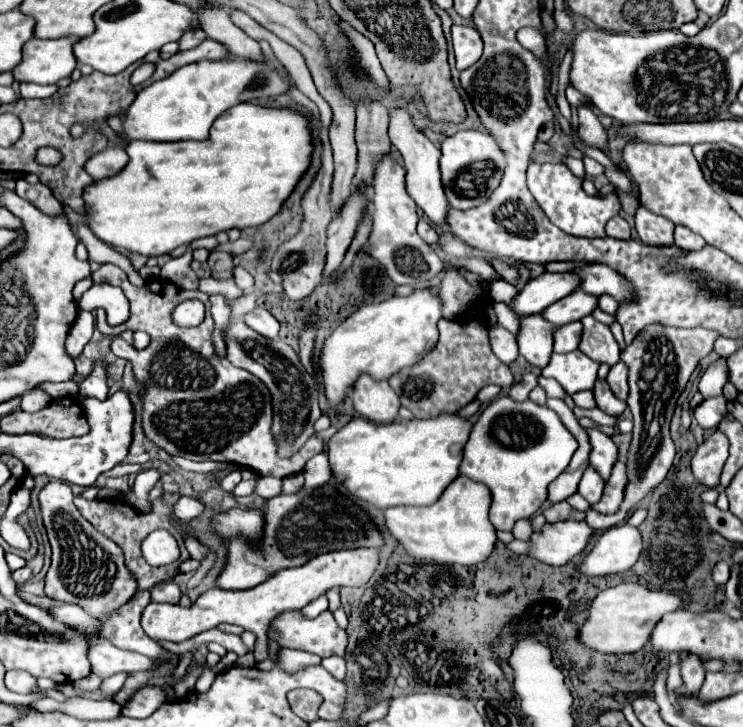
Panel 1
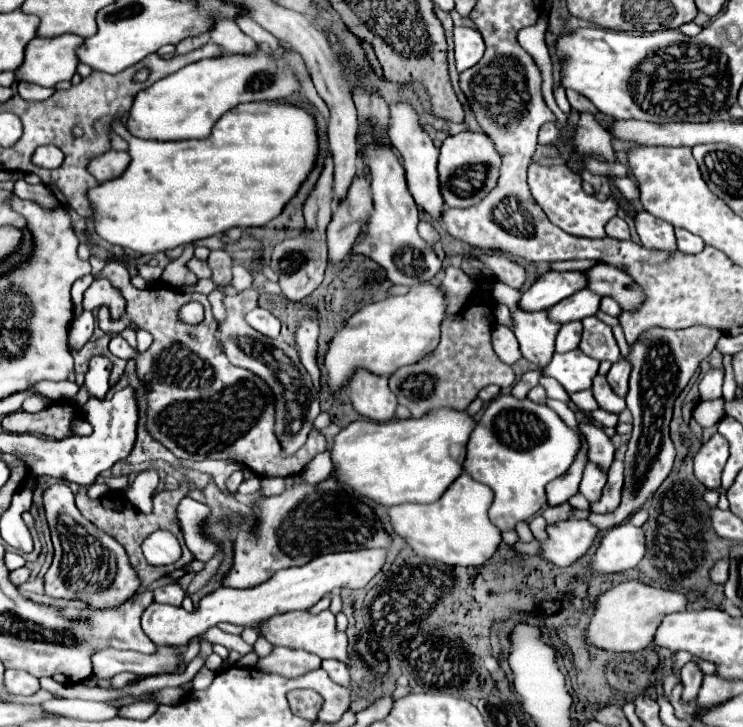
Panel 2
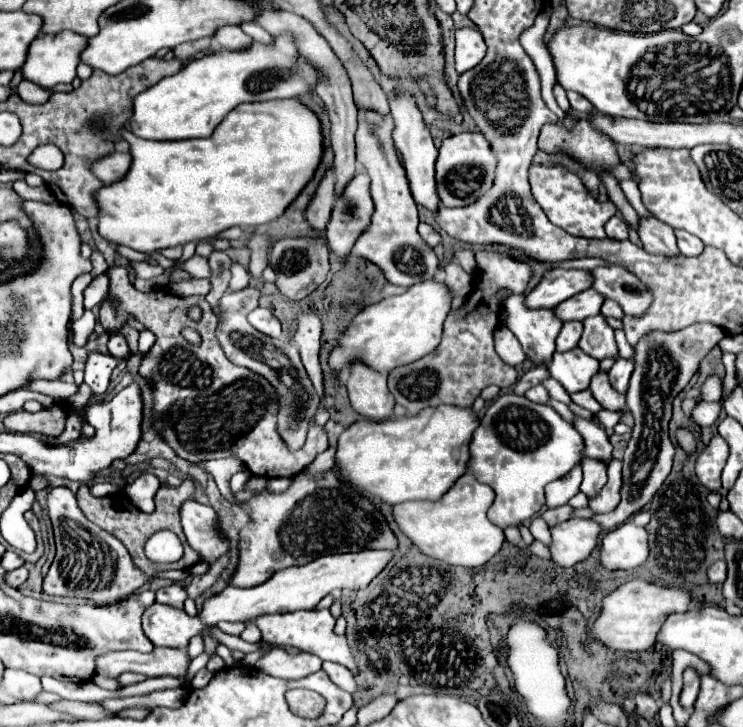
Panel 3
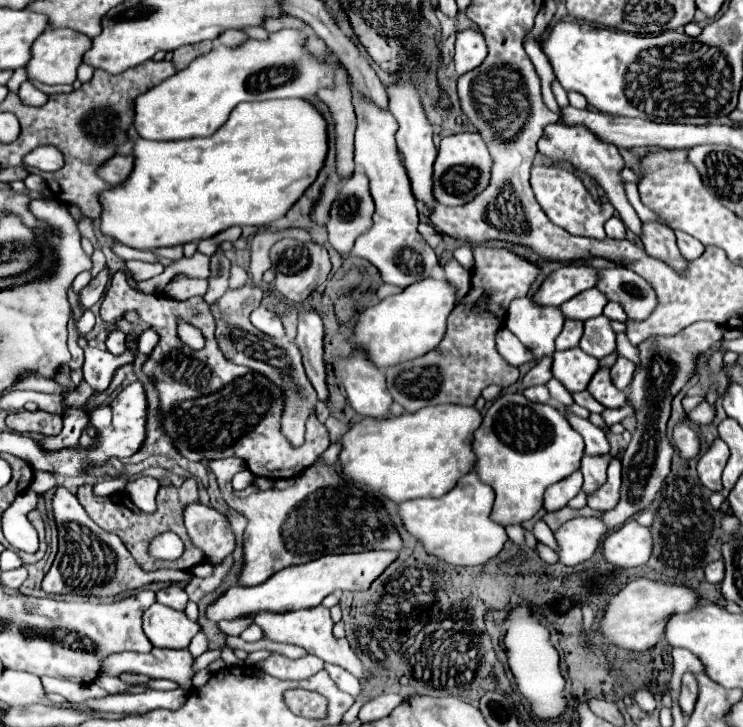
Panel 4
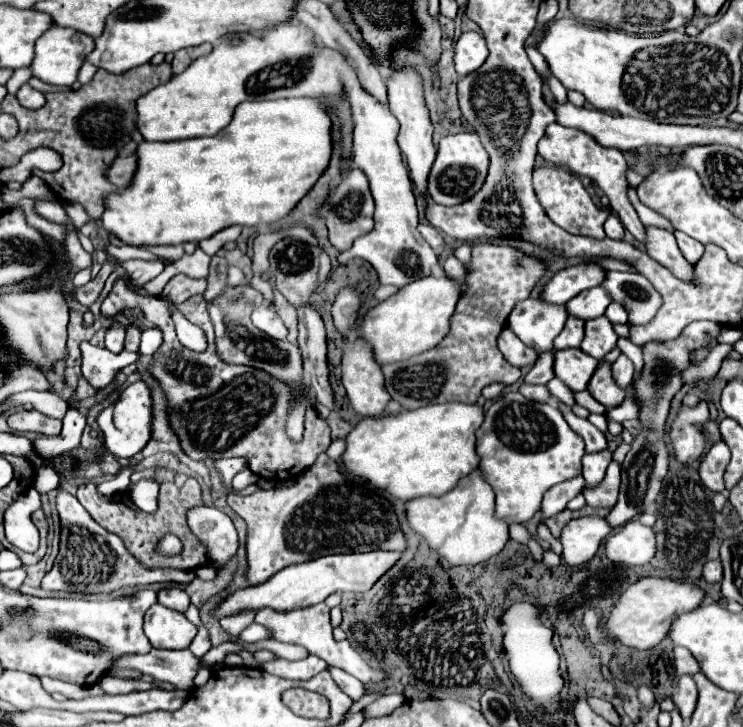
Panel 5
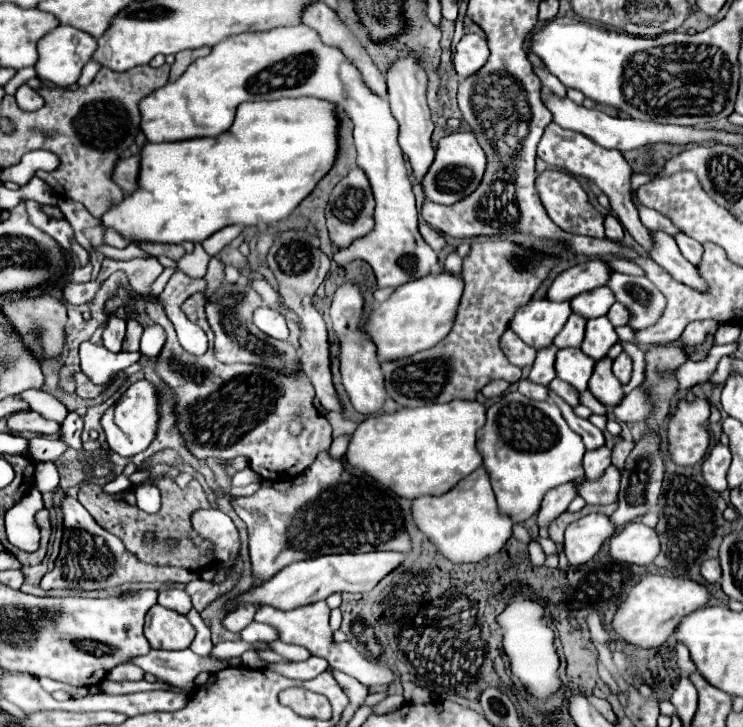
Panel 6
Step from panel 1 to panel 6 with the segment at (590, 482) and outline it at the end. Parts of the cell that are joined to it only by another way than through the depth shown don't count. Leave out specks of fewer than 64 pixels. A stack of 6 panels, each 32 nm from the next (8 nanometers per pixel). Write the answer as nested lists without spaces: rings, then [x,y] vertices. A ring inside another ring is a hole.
[[[600,446],[596,450],[588,450],[584,454],[584,470],[586,470],[586,478],[596,478],[600,476],[606,468],[610,466],[610,448],[608,446]]]

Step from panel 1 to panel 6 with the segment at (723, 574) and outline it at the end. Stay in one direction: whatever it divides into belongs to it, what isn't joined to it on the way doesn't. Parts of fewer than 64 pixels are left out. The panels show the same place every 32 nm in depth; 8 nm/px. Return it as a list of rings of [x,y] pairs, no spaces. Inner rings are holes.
[[[706,560],[706,562],[700,566],[700,574],[706,578],[706,582],[718,582],[720,576],[722,576],[720,562],[718,562],[718,560]]]

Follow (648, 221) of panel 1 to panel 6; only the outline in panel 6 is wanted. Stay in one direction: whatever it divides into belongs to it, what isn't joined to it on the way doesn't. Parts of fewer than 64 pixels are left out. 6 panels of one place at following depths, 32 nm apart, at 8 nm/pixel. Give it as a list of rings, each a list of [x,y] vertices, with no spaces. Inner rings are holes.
[[[652,232],[654,238],[654,250],[650,252],[650,258],[662,266],[674,280],[688,284],[696,292],[708,292],[708,284],[704,278],[698,274],[698,268],[692,266],[678,250],[678,244],[674,242],[672,236],[664,232]]]

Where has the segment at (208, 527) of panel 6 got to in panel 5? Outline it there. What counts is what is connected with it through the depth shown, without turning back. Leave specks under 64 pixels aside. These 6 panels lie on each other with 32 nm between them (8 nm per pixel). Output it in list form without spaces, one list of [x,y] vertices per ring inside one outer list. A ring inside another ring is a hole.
[[[198,506],[188,512],[188,526],[208,548],[216,564],[226,564],[238,550],[238,534],[232,520],[214,506]]]

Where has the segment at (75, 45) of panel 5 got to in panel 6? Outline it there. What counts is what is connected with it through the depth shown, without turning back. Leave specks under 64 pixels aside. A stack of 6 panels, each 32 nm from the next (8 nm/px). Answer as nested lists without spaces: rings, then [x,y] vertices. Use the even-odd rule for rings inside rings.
[[[62,24],[56,30],[52,30],[48,36],[44,36],[44,40],[40,40],[38,52],[40,52],[40,58],[36,62],[38,78],[50,80],[58,86],[72,86],[80,78],[82,68],[92,60],[92,54],[96,52],[96,38],[78,28]]]

